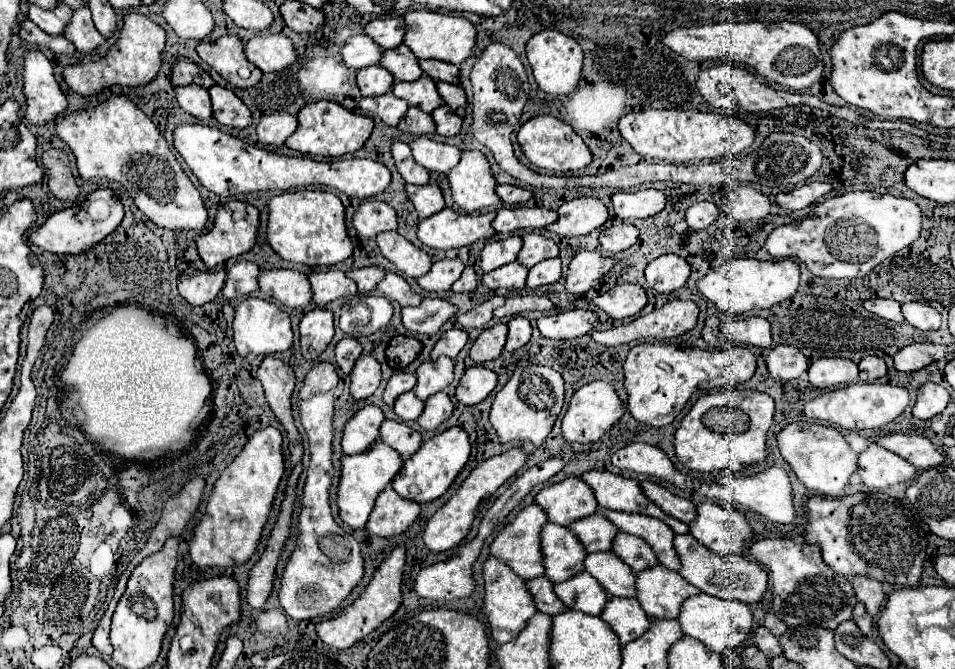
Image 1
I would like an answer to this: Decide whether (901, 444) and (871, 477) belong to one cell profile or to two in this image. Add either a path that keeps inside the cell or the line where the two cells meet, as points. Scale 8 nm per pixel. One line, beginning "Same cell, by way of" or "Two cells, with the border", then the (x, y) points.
Two cells, with the border (876, 442), (878, 446), (884, 447), (909, 461), (915, 469), (918, 469), (919, 473)

